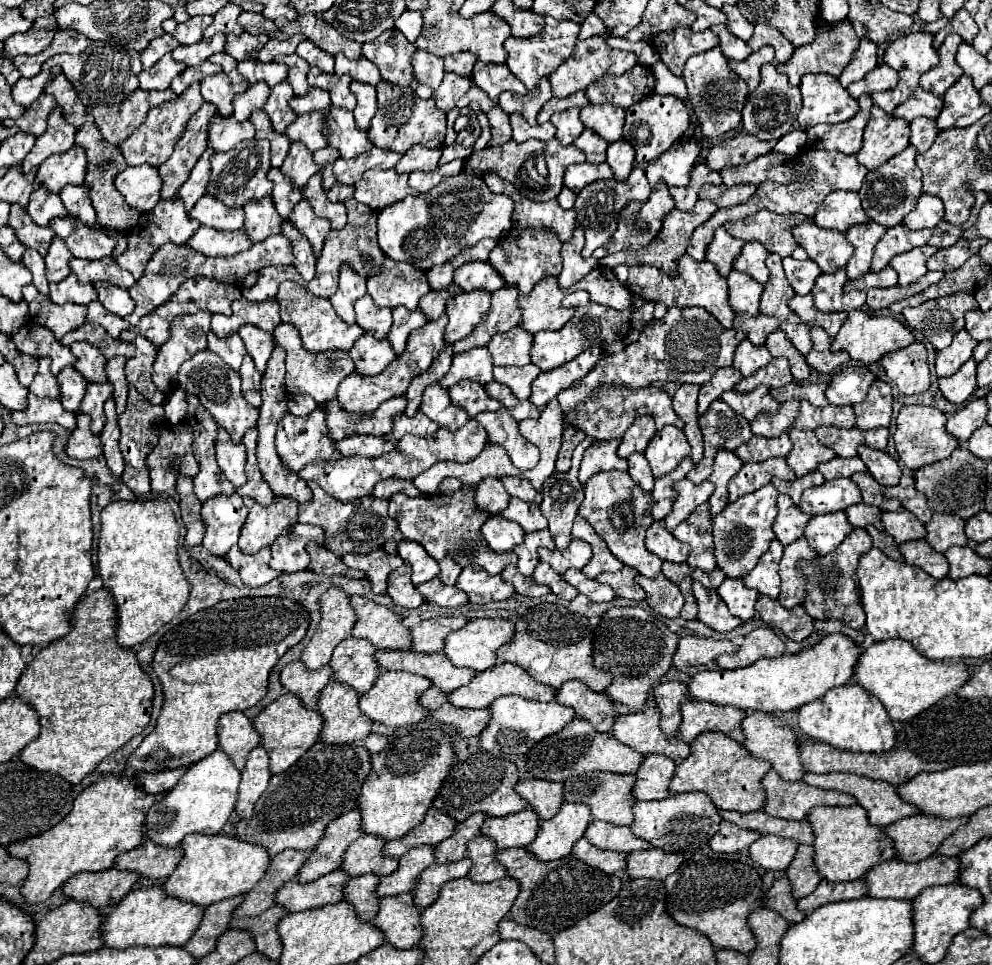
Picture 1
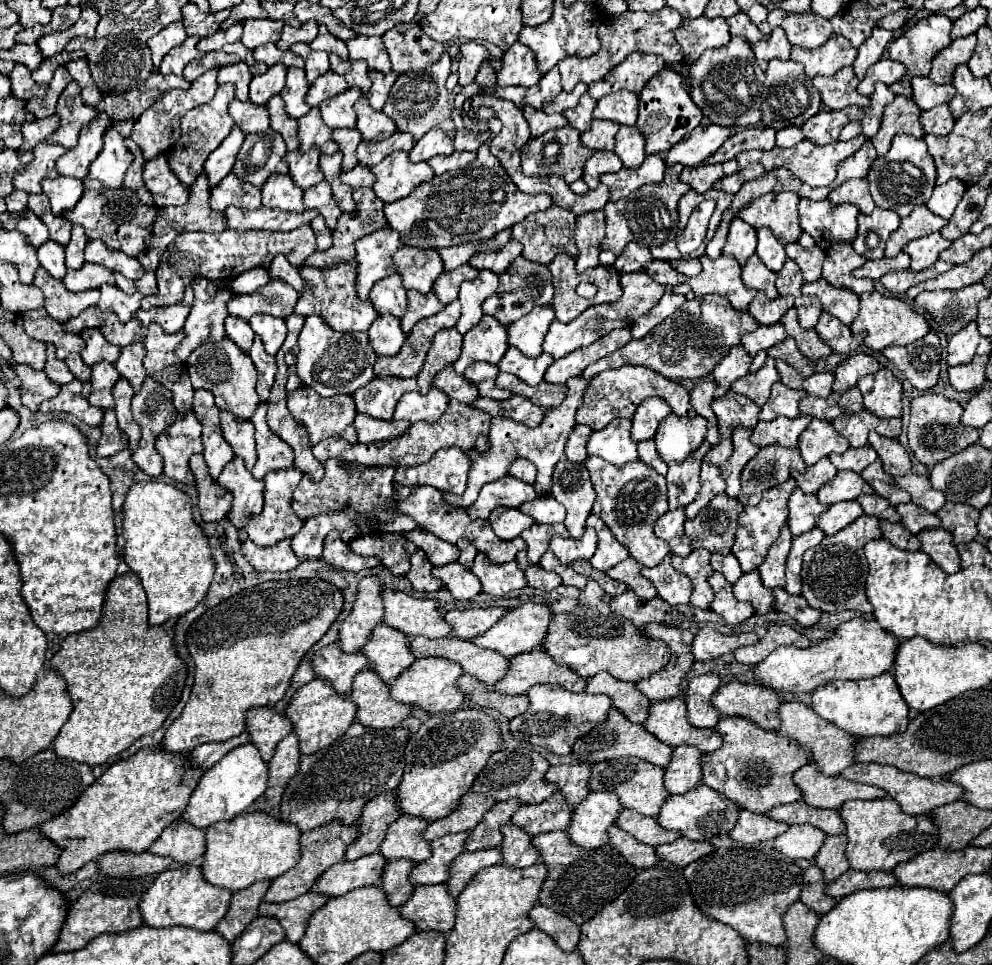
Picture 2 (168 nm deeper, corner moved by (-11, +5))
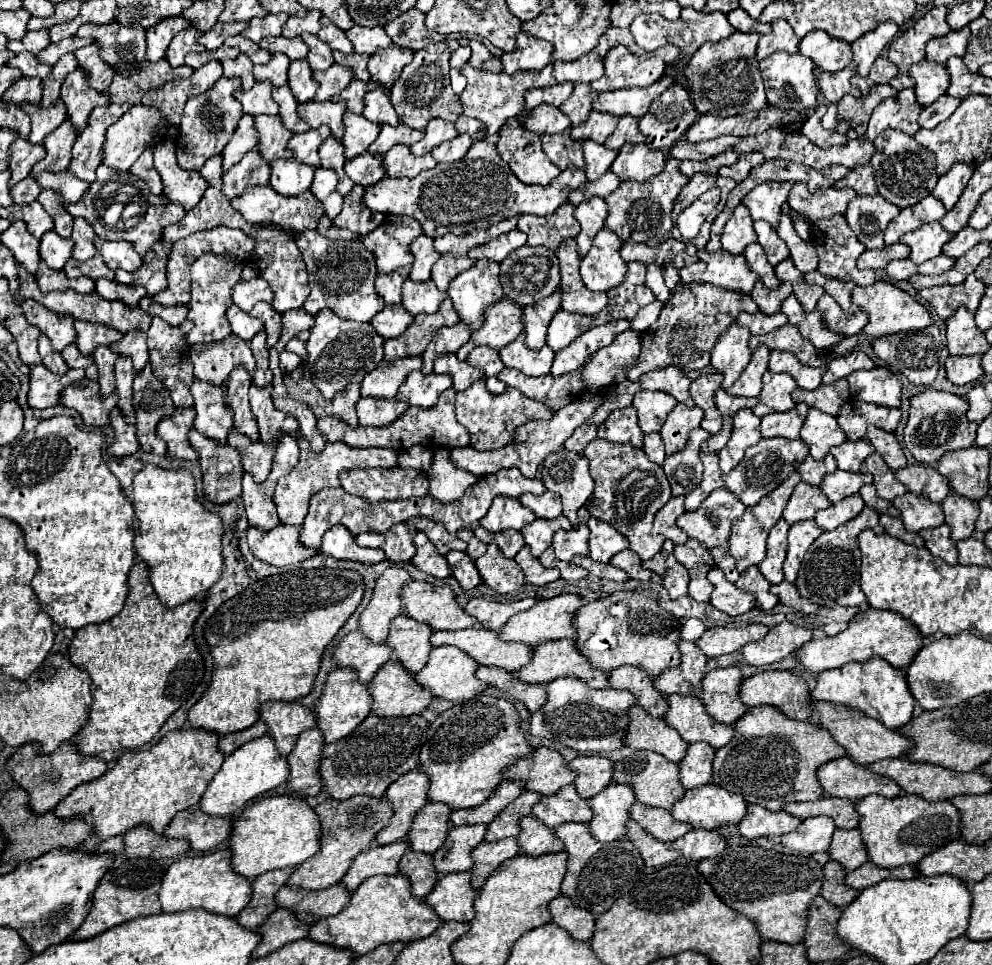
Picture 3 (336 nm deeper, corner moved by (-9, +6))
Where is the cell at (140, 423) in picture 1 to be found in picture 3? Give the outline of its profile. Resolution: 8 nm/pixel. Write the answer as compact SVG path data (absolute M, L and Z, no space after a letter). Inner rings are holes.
M150 366L134 378L134 412L136 412L136 438L144 452L154 452L158 456L166 454L166 444L158 440L156 426L162 418L174 412L174 402L170 400L162 382L152 374Z

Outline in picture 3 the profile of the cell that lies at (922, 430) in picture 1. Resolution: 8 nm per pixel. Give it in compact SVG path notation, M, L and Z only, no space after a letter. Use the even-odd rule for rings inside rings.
M926 390L910 398L910 416L904 428L904 446L916 458L916 462L934 466L942 454L974 444L976 424L966 420L966 408L968 402L960 396L938 390Z

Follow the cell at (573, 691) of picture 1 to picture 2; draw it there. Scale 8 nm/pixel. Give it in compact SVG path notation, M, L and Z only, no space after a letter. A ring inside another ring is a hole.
M602 671L588 679L586 693L610 695L614 701L614 707L618 711L622 711L634 723L642 723L644 719L648 719L648 709L650 709L652 701L636 689L636 683L628 683L628 681L624 683L616 677L612 677L610 673Z

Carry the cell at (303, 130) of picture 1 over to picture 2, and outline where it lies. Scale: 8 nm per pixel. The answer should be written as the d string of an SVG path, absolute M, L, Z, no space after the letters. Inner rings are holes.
M346 89L344 93L320 103L320 113L324 123L330 129L338 127L350 127L356 125L356 113L354 113L354 103L362 97L360 89Z

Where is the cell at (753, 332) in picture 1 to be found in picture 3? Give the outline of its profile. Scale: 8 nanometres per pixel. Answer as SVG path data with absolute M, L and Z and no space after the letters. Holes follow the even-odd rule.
M758 282L754 286L754 292L750 292L752 300L760 306L760 312L762 314L774 314L780 310L780 304L792 294L792 288L790 284L780 284L776 290L768 290L762 282Z

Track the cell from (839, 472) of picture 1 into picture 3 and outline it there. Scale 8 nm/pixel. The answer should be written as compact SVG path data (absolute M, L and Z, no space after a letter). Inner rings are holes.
M866 438L864 440L858 440L858 442L846 440L844 444L840 444L840 446L836 446L836 448L830 450L830 454L838 462L838 468L840 470L848 470L848 472L860 472L862 462L872 452L874 452L874 446Z

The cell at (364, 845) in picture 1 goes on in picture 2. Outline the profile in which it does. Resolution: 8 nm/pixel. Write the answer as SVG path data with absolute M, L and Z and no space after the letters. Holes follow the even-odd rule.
M400 817L388 827L386 839L380 847L380 855L390 859L410 859L416 863L426 861L432 851L430 843L424 841L422 833L430 825L430 821L424 821L422 817Z

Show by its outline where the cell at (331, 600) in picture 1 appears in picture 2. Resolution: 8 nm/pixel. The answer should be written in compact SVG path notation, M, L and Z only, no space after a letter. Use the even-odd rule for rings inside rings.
M370 575L358 583L358 599L354 603L348 619L340 623L342 649L346 653L358 653L364 643L370 641L372 629L384 619L384 603L382 603L382 585L380 577Z

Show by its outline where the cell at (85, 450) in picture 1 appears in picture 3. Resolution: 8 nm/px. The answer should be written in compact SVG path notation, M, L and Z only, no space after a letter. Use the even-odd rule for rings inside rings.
M114 408L110 412L110 426L114 430L114 442L108 448L108 454L110 456L128 456L128 454L134 454L138 450L134 426L132 424L124 424L122 414L118 412L118 408Z

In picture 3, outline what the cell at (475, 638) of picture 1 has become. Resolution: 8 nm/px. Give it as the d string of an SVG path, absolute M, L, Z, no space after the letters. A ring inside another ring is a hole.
M560 594L550 600L538 600L530 610L514 614L508 624L498 632L498 638L504 642L522 642L526 646L536 646L546 640L562 640L562 638L574 638L572 628L572 616L576 608L580 606L580 596L576 594Z

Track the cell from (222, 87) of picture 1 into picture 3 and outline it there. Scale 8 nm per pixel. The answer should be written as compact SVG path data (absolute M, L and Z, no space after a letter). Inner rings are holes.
M240 54L234 60L224 60L222 66L224 66L224 76L226 78L240 78L244 90L248 90L256 82L252 76L252 62L244 54Z

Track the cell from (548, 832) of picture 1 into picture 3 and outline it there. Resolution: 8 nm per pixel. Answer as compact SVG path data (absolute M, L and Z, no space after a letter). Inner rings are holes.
M610 784L600 794L588 800L594 816L588 822L588 830L602 844L620 840L626 834L626 820L630 820L628 810L636 802L630 786Z

